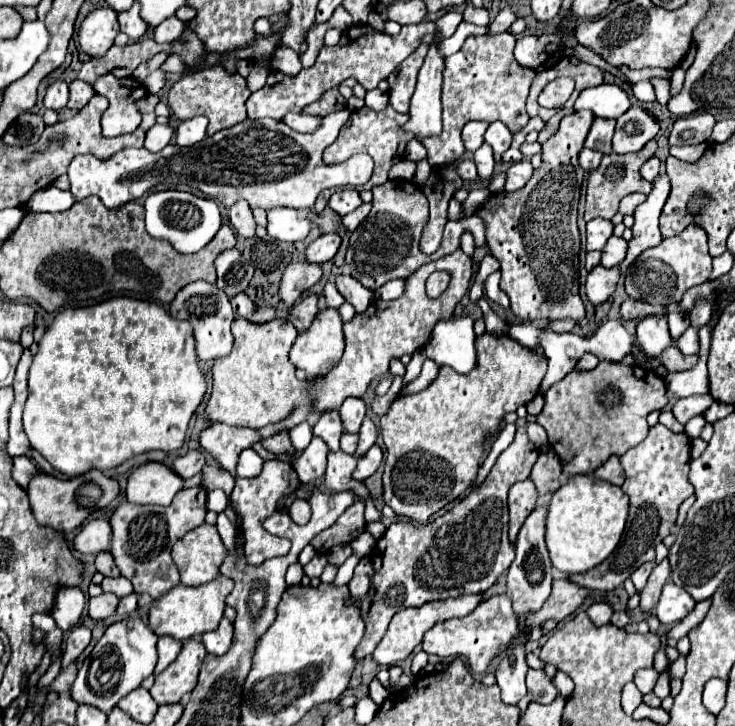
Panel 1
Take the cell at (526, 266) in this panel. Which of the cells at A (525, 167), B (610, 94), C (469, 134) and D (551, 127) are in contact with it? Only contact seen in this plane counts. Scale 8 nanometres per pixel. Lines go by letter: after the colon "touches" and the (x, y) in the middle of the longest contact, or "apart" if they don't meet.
A: touches (523, 186)
B: touches (584, 109)
C: apart
D: touches (557, 130)

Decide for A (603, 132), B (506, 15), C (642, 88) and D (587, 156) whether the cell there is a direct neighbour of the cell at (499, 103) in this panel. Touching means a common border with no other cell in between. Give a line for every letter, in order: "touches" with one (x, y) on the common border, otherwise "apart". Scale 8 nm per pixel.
A: apart
B: touches (498, 33)
C: apart
D: apart

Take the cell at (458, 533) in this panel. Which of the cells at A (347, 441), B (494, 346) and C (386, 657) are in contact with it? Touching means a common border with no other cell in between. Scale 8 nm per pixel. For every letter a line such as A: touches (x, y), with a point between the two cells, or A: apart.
A: apart
B: touches (412, 521)
C: touches (421, 606)

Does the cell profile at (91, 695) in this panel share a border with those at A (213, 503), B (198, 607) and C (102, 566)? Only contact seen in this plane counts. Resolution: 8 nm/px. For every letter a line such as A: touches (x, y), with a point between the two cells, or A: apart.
A: apart
B: touches (149, 626)
C: apart

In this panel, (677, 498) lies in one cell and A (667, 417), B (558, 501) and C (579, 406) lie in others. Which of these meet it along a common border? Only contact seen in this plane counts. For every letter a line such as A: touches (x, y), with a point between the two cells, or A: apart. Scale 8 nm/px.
A: touches (669, 428)
B: touches (618, 543)
C: touches (636, 444)

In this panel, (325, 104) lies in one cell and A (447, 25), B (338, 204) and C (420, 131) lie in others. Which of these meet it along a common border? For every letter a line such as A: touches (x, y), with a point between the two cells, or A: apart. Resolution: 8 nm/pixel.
A: touches (318, 98)
B: apart
C: apart

